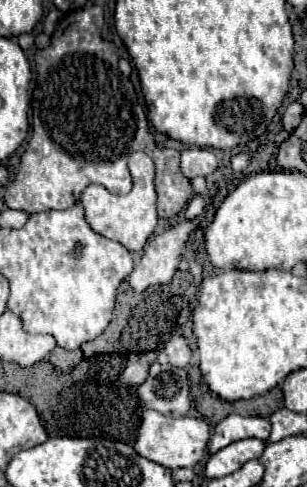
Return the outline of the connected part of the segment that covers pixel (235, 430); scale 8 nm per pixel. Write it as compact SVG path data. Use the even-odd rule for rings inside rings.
M231 414L225 420L221 420L215 430L213 436L209 440L209 452L215 454L217 450L243 440L243 438L259 438L259 440L267 440L271 434L271 422L263 416L239 416L239 414Z

